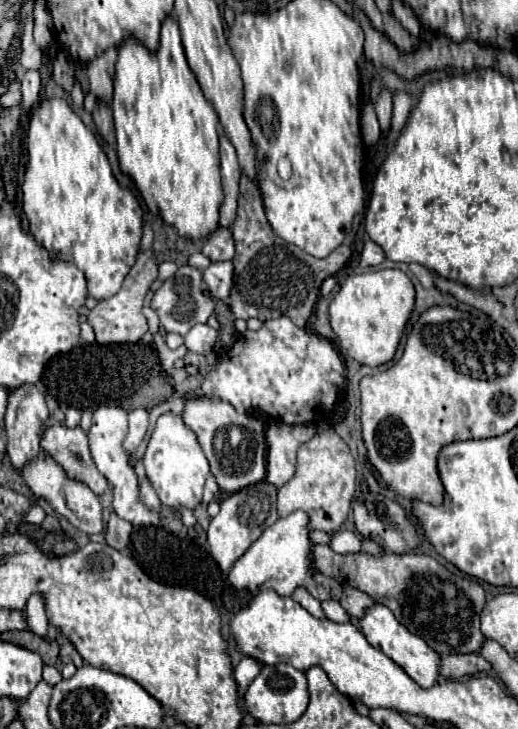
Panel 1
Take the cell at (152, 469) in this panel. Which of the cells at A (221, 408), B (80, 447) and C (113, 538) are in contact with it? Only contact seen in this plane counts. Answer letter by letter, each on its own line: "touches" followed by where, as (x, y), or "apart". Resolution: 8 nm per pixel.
A: touches (198, 443)
B: apart
C: apart

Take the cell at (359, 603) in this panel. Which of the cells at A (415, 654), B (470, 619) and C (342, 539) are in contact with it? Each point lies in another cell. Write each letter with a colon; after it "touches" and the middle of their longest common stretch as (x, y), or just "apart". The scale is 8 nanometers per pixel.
A: touches (368, 609)
B: touches (362, 591)
C: apart

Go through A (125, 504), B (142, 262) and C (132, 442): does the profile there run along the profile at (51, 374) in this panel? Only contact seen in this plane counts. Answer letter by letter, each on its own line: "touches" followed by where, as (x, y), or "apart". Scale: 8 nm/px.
A: touches (112, 405)
B: touches (117, 343)
C: touches (139, 407)

